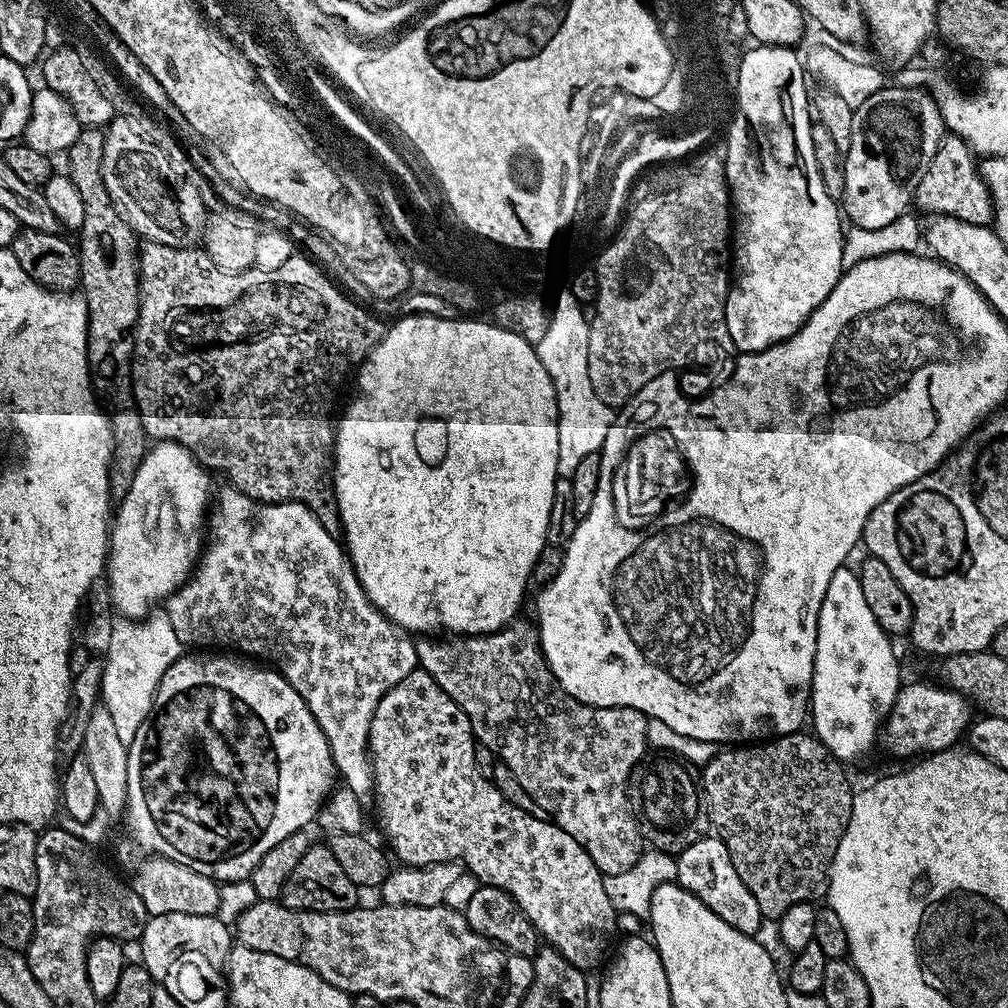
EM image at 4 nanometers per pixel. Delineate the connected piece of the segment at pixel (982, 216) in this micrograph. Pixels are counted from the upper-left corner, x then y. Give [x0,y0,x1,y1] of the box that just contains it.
[914,138,993,224]

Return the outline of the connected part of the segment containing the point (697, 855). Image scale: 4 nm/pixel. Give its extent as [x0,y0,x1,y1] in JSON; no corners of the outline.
[675,834,762,936]

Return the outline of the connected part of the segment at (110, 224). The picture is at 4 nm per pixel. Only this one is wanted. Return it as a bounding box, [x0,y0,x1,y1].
[66,127,150,501]

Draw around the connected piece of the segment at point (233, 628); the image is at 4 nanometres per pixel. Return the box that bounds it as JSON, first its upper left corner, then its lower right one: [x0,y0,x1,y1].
[166,486,418,798]

